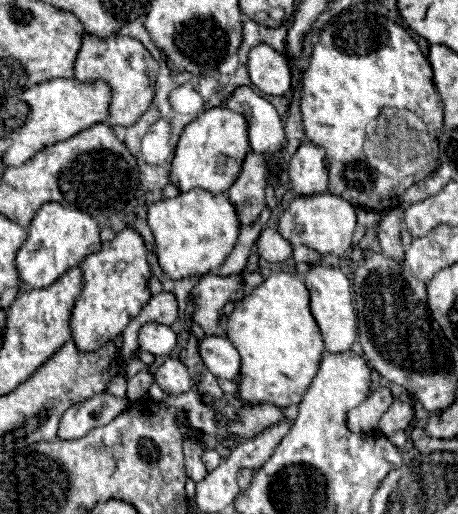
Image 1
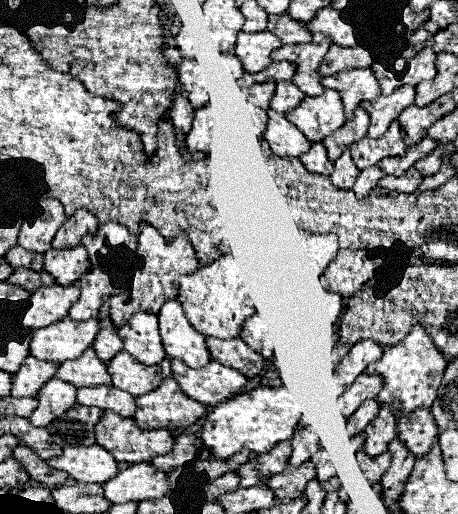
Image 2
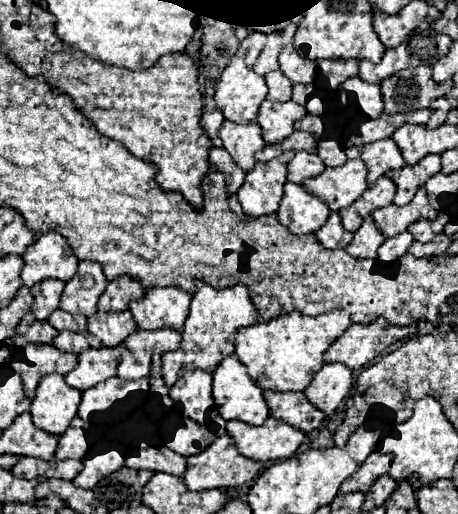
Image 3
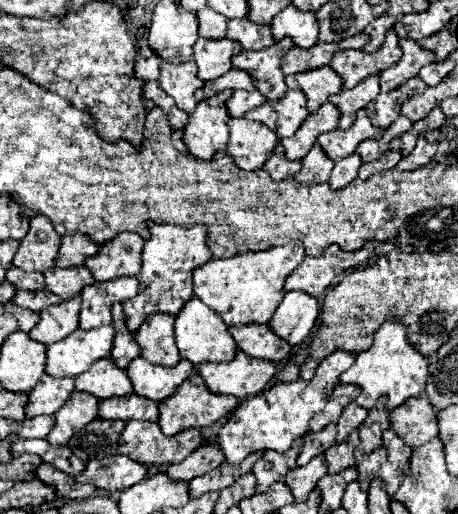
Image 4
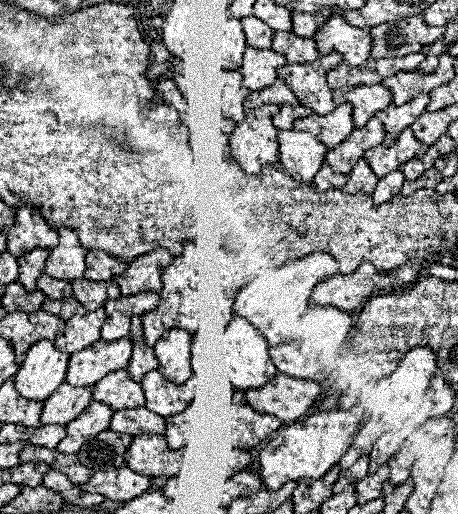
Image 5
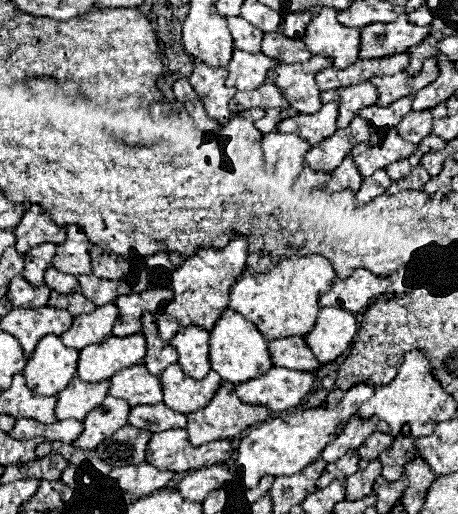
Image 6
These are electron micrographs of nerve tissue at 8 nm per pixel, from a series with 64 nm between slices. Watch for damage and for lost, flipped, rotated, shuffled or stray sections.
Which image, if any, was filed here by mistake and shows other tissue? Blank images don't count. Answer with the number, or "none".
1

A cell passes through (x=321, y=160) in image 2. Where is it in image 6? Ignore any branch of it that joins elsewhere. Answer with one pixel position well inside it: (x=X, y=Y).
(x=307, y=181)

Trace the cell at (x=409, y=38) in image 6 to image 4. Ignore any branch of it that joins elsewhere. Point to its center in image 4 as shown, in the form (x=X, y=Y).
(x=338, y=20)

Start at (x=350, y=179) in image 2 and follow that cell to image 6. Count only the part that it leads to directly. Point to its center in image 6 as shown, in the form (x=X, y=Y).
(x=346, y=177)

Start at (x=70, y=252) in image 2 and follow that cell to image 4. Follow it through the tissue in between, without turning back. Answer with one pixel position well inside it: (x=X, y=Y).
(x=68, y=283)

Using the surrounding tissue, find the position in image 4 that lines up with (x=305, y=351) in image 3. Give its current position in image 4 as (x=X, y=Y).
(x=263, y=287)

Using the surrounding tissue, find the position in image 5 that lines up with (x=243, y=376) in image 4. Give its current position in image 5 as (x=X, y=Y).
(x=283, y=402)

